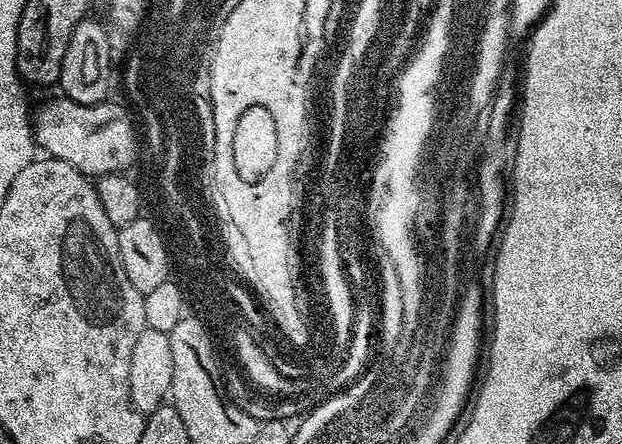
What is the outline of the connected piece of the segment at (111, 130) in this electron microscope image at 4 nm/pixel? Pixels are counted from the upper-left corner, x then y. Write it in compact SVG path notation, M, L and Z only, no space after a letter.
M57 95L53 101L48 101L40 110L35 110L32 121L32 132L36 144L47 156L58 159L62 163L70 163L89 179L99 179L107 173L119 173L127 170L127 165L136 157L136 133L132 130L132 121L128 113L120 105L115 105L112 99L99 101L96 105L83 105L63 95Z

